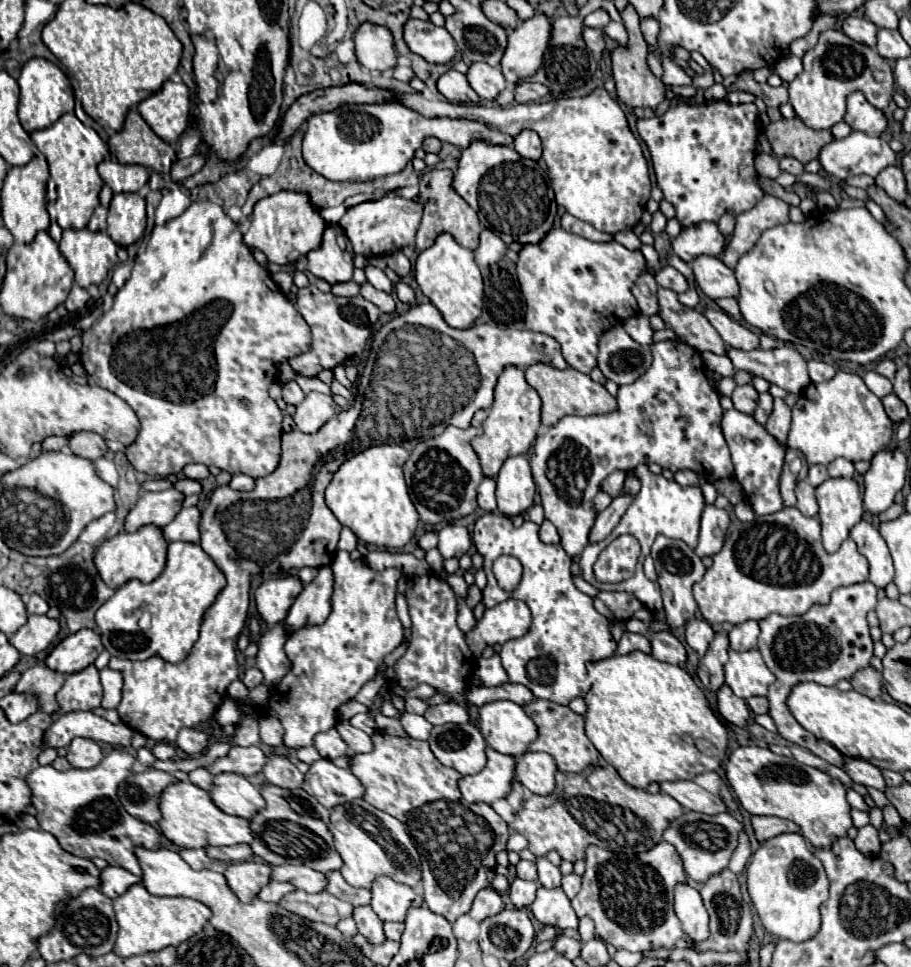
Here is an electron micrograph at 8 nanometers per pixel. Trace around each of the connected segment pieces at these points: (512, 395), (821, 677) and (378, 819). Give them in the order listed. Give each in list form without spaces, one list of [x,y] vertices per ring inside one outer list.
[[[507,366],[497,380],[495,402],[489,408],[489,416],[483,422],[483,434],[471,440],[471,446],[479,456],[483,476],[495,478],[507,458],[527,454],[527,450],[531,448],[531,442],[535,440],[535,432],[539,430],[539,424],[541,424],[539,414],[541,414],[541,398],[537,390],[527,384],[521,368]]]
[[[871,580],[835,588],[831,592],[829,604],[813,604],[809,612],[801,616],[779,616],[771,614],[759,622],[759,652],[767,664],[767,668],[775,674],[775,682],[769,688],[769,716],[775,720],[779,734],[801,748],[807,748],[815,756],[823,758],[825,762],[843,768],[845,758],[843,754],[833,748],[831,744],[811,736],[789,712],[785,700],[791,688],[797,682],[813,680],[823,682],[825,686],[835,686],[839,680],[851,680],[857,670],[869,668],[873,658],[873,640],[869,636],[867,624],[867,610],[873,610],[877,604],[877,588]]]
[[[353,800],[349,804],[339,804],[331,810],[329,830],[335,838],[335,848],[343,860],[341,874],[351,886],[371,888],[379,874],[393,878],[395,882],[417,886],[421,882],[421,860],[419,852],[403,830],[403,826],[383,810],[367,804],[365,800]]]

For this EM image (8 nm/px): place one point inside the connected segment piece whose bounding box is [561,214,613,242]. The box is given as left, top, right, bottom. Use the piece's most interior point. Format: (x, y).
(570, 223)

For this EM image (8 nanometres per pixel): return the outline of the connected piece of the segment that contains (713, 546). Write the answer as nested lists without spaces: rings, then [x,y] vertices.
[[[707,504],[701,516],[701,534],[699,544],[695,548],[697,556],[713,556],[721,550],[723,538],[729,526],[729,514],[723,508],[717,508],[715,504]]]

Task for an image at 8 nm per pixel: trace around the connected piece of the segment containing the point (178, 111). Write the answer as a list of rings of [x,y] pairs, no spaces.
[[[163,82],[159,92],[139,102],[139,114],[159,138],[175,144],[187,128],[189,88],[183,82]]]

